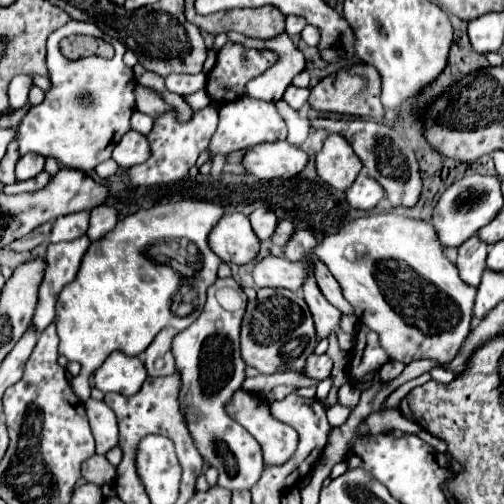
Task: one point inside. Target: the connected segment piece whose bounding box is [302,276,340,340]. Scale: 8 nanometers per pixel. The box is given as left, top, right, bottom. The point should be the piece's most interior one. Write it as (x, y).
(326, 317)

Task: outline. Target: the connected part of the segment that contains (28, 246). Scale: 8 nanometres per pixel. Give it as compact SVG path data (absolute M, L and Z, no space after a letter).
M48 222L48 224L42 224L42 226L34 228L28 236L18 238L18 240L10 242L10 244L8 244L8 250L24 252L24 250L32 250L32 248L36 248L38 244L42 244L42 242L46 240L46 236L50 234L50 228L52 228L52 222Z

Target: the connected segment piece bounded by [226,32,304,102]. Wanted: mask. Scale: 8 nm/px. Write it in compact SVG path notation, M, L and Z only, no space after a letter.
M226 32L228 40L240 42L246 46L264 46L268 50L274 50L280 60L266 70L266 74L256 76L248 86L246 86L246 96L266 100L266 102L278 102L286 88L290 86L292 78L304 70L304 54L292 44L292 40L282 34L282 38L276 38L274 42L254 42L252 38L246 38L236 32Z

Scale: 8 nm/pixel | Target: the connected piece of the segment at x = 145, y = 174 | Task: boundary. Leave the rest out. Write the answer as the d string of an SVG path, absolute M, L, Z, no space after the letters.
M206 106L198 112L192 112L188 122L178 122L178 110L170 108L154 118L152 130L146 134L150 142L150 158L144 164L132 166L126 170L126 176L132 186L168 186L190 176L190 168L196 164L198 156L208 148L210 138L218 124L218 110Z

